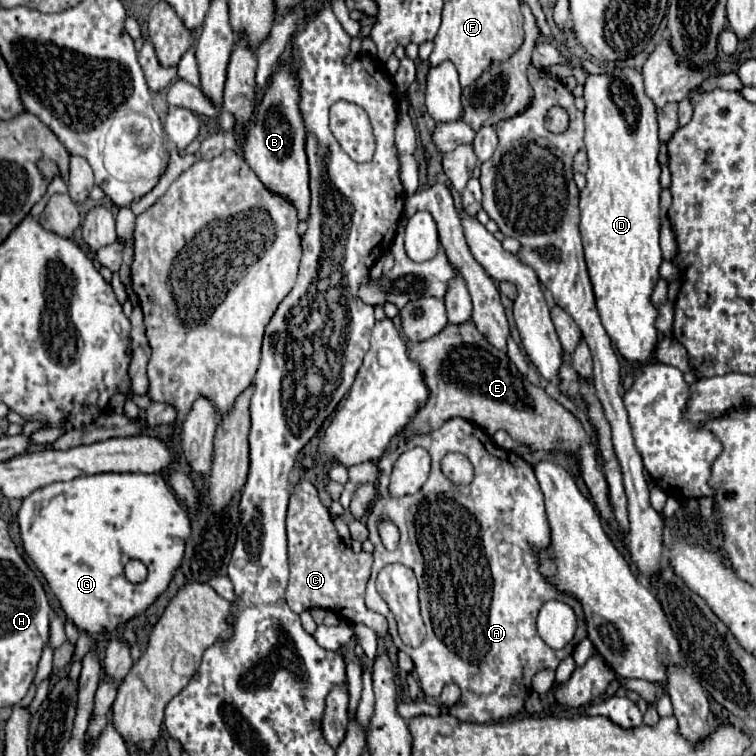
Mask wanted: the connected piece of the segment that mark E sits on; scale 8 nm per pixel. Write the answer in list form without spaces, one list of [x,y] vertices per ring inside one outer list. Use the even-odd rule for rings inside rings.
[[[473,321],[461,325],[449,323],[435,337],[413,345],[409,349],[409,355],[411,359],[419,361],[431,395],[427,403],[419,409],[419,413],[413,417],[409,427],[405,429],[405,435],[429,433],[441,427],[441,423],[445,423],[447,419],[463,417],[465,421],[481,427],[487,435],[493,435],[495,431],[503,429],[517,443],[529,445],[531,447],[529,461],[533,463],[559,447],[577,451],[577,455],[581,457],[583,479],[593,495],[599,513],[609,521],[609,525],[615,531],[619,531],[609,505],[607,483],[599,469],[597,447],[589,441],[579,419],[563,405],[559,405],[555,399],[551,399],[541,387],[531,385],[529,379],[523,377],[515,367],[511,371],[509,357],[503,351],[495,349],[485,339],[485,335],[477,331]]]

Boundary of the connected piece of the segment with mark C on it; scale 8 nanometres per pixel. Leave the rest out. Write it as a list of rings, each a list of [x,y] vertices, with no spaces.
[[[299,481],[289,497],[287,511],[287,543],[289,543],[289,569],[291,579],[285,593],[291,611],[301,613],[305,609],[327,609],[351,625],[363,623],[379,637],[387,633],[387,619],[365,607],[365,585],[371,575],[373,555],[353,553],[341,541],[335,531],[329,509],[319,501],[317,489],[309,481]]]

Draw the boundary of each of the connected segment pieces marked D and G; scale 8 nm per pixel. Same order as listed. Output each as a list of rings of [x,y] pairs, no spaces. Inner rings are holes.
[[[623,69],[619,71],[617,79],[631,91],[631,95],[635,97],[637,105],[639,105],[639,115],[635,119],[633,125],[629,125],[621,113],[621,109],[613,103],[611,99],[611,91],[609,91],[609,85],[611,85],[611,77],[609,75],[589,75],[587,77],[587,83],[585,83],[585,103],[587,103],[587,109],[585,109],[585,149],[587,149],[587,157],[589,157],[589,171],[587,171],[587,185],[585,185],[585,191],[581,191],[581,201],[579,201],[579,209],[581,209],[581,223],[579,223],[579,231],[581,231],[581,239],[583,239],[583,249],[585,249],[585,263],[587,263],[587,271],[589,271],[589,277],[591,277],[591,285],[593,285],[593,293],[595,293],[595,305],[597,305],[597,311],[599,311],[599,317],[601,317],[601,323],[607,331],[607,335],[611,337],[613,341],[613,347],[617,349],[617,353],[629,361],[629,363],[645,363],[653,357],[653,351],[659,343],[659,333],[657,333],[657,327],[655,327],[655,319],[659,315],[655,303],[651,301],[651,293],[653,293],[653,287],[657,285],[657,281],[661,279],[659,275],[659,267],[663,263],[663,255],[661,255],[661,247],[659,247],[659,193],[661,193],[661,183],[659,183],[659,177],[661,177],[661,165],[657,161],[659,157],[659,135],[657,135],[657,109],[653,105],[653,101],[643,93],[643,79],[641,79],[641,71],[635,71],[635,69]]]
[[[97,473],[67,483],[51,483],[23,499],[15,521],[19,523],[25,553],[43,573],[61,609],[87,633],[111,633],[119,623],[141,615],[167,589],[181,565],[185,539],[191,533],[187,511],[179,505],[161,473]],[[131,559],[147,565],[149,575],[141,585],[131,585],[125,579],[123,567]]]

